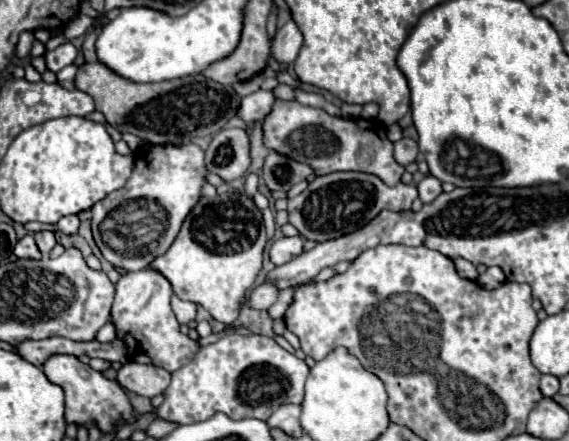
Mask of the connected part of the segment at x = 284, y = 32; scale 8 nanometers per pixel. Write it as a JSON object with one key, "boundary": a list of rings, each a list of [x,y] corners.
{"boundary":[[[288,20],[276,32],[276,38],[272,42],[272,56],[278,62],[292,64],[296,60],[298,52],[300,52],[300,46],[302,46],[302,32],[300,32],[300,28],[296,26],[294,20]]]}

